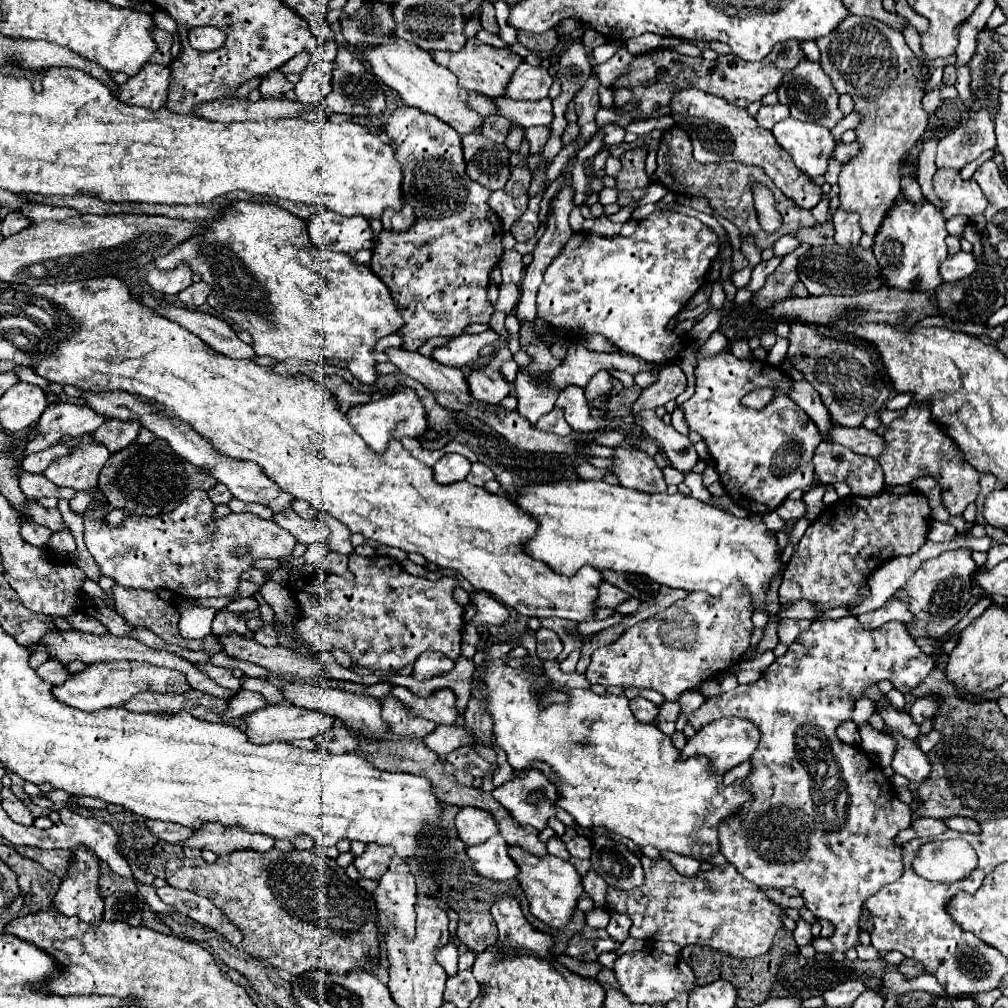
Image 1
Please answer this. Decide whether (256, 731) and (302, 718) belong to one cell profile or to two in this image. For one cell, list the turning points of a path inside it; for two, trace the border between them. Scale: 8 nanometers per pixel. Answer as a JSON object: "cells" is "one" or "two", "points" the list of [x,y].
{"cells":"one","points":[[300,720]]}

